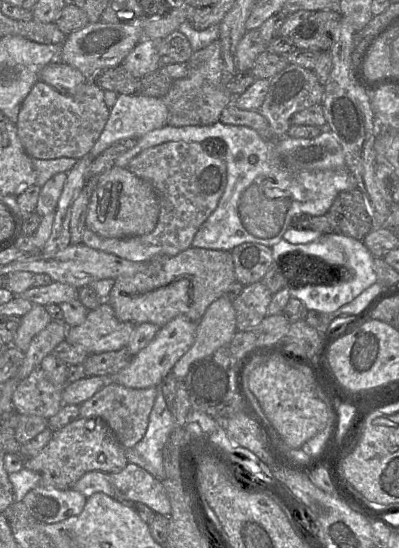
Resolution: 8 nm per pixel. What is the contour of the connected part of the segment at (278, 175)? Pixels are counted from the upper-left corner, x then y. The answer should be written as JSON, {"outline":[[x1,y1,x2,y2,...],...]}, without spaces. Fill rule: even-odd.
{"outline":[[220,120,206,126,165,125,154,129,139,138,133,148,121,154,114,165,125,168,143,150,166,142,201,143,206,139,221,139,226,143,227,184,216,209,196,233,193,247,231,251,248,242,273,247,283,239,293,218,301,216,299,214,322,216,339,193,357,187,356,180,347,169,287,170,282,166,276,140,265,141,252,128,223,124]]}

